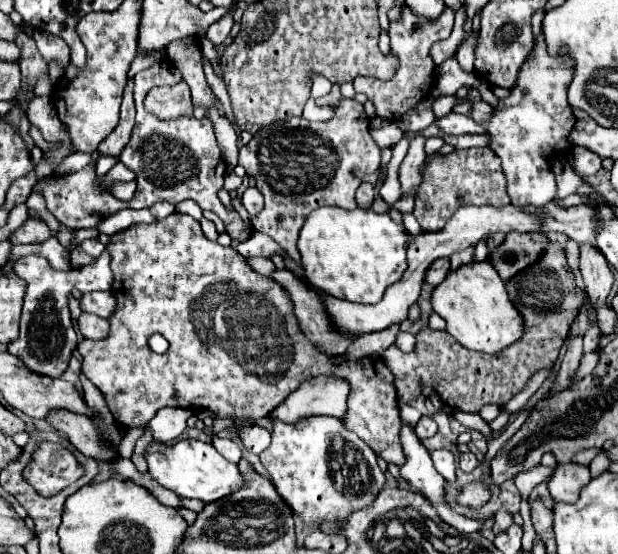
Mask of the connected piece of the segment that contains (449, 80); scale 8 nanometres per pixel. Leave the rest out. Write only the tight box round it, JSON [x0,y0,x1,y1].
[432,58,499,107]

